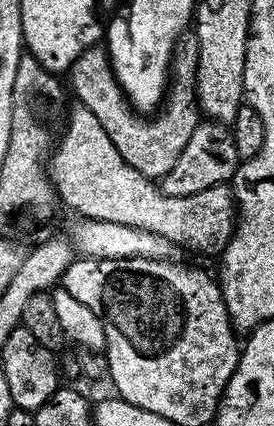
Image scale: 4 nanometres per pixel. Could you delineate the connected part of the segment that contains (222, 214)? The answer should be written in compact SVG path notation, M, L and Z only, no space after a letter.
M76 104L66 115L66 125L62 137L50 158L50 177L53 186L59 188L58 198L73 210L73 215L81 218L93 218L110 224L126 224L130 228L138 228L146 232L154 232L154 236L162 236L170 240L177 248L185 246L188 250L197 250L200 254L219 255L232 238L238 221L236 195L232 193L231 185L206 188L206 192L194 192L194 196L170 196L153 179L142 176L110 144L110 136L106 136L106 128L98 124L94 112L90 108Z

